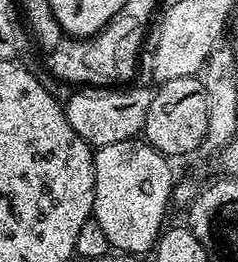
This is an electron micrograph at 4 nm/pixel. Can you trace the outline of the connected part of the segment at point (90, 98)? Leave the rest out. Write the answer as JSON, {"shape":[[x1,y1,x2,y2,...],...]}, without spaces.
{"shape":[[131,87,76,88,75,94,65,101,69,127,73,127,73,131,77,131,77,135,81,135,81,139,85,139,92,147,138,138,144,132,153,93,147,87,127,88]]}

